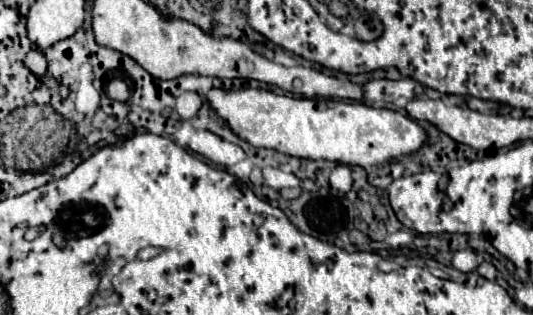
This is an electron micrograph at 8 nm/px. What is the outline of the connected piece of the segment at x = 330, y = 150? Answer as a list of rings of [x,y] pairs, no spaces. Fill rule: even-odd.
[[[211,89],[207,99],[215,113],[253,147],[267,147],[305,159],[327,159],[371,169],[385,161],[407,157],[427,141],[427,135],[411,117],[399,111],[373,109],[363,101],[293,99],[263,89]]]

